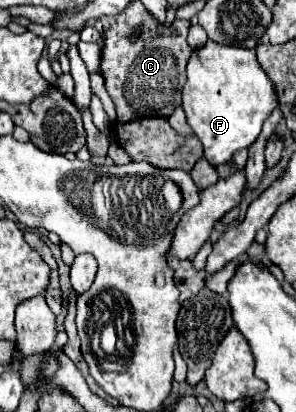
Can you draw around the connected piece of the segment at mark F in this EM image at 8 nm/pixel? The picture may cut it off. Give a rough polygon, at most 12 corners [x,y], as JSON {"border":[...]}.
{"border":[[256,50],[192,52],[182,88],[204,158],[252,146],[278,106]]}

